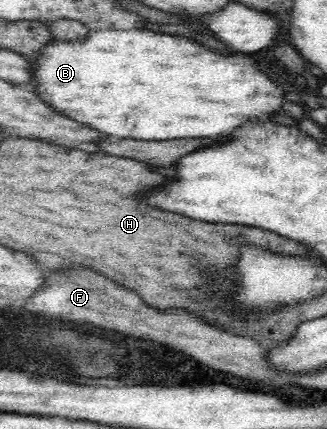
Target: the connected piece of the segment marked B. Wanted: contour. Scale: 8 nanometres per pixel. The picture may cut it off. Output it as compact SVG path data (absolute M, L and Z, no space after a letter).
M165 29L149 30L88 30L87 36L83 40L75 40L75 42L63 42L55 38L51 38L35 56L27 58L29 63L29 73L31 73L32 82L29 85L36 95L41 97L41 101L51 108L57 110L65 110L65 112L57 112L69 114L69 118L77 118L77 122L89 122L89 126L97 126L97 130L101 130L101 134L109 134L109 136L117 136L117 138L135 138L135 140L173 140L173 138L209 138L209 136L221 136L231 132L233 128L241 126L247 120L267 120L269 114L279 112L281 110L281 102L285 100L283 90L263 74L259 72L255 60L247 58L247 56L221 56L209 48L197 46L195 42L187 40L187 36L167 36Z

